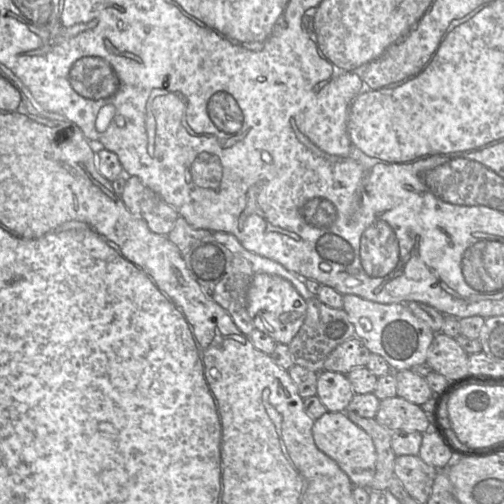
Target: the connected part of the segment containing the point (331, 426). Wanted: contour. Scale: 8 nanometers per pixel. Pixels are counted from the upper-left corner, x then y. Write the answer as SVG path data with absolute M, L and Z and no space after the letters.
M326 412L315 420L312 434L317 448L337 463L354 487L370 489L376 472L376 449L370 435L353 423L346 412Z

